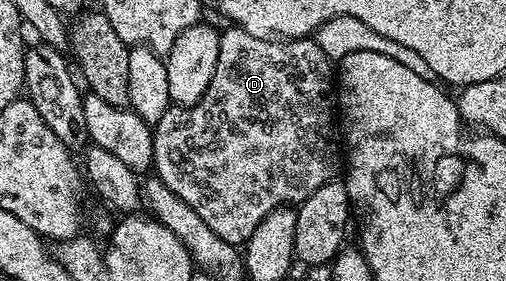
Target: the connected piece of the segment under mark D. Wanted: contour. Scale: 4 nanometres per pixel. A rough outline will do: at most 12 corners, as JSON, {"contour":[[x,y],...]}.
{"contour":[[221,31],[152,166],[223,241],[342,170],[316,38]]}

